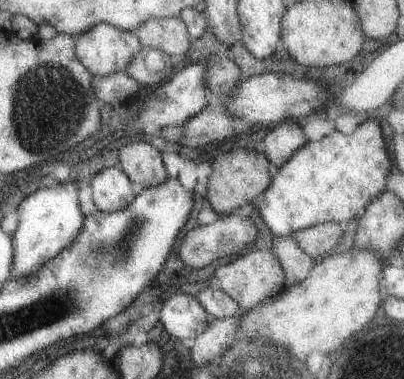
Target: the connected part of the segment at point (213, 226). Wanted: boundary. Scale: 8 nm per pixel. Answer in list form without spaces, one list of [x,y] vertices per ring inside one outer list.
[[[222,214],[218,215],[213,223],[198,225],[188,230],[176,253],[187,266],[200,269],[216,259],[222,259],[228,255],[240,255],[243,251],[252,248],[254,239],[256,239],[256,227],[250,218],[235,214]]]

